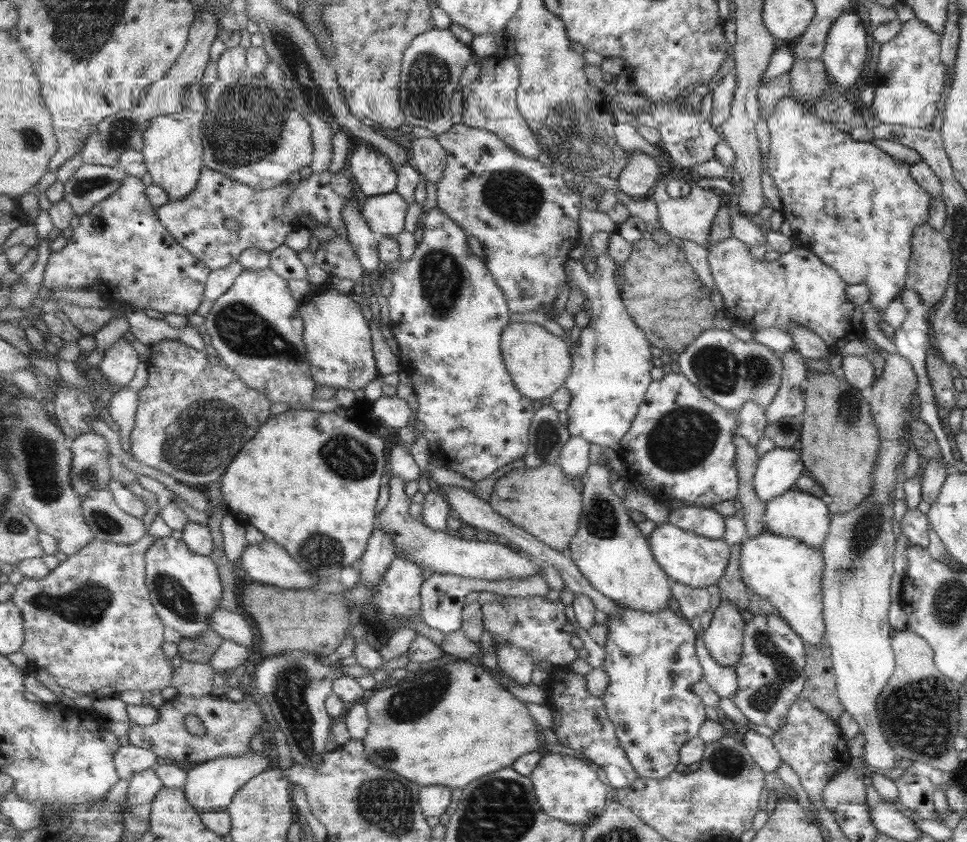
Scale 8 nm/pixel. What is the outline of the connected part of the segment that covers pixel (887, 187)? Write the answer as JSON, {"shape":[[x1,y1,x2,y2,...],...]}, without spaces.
{"shape":[[784,96,775,109,771,112,768,118,765,120,767,130,770,136,769,142,769,159,767,161,767,172,769,176,773,178,775,186,781,198,781,214,784,220,789,222,792,235,797,238,798,244,801,247,811,251,811,253,817,256,819,261,826,264,829,268,832,268,836,275,846,284,866,284,868,288,868,302,870,302,876,310,880,313,879,328,882,330,885,336,892,338,894,330,885,323,881,310,899,295,903,289,905,289,904,278,906,275,908,261,911,255,910,238,914,228,927,222,928,214,928,202,929,195,921,188,913,178,909,175,908,163,897,160,893,153,886,153,885,151,877,148,874,144,867,141,854,141,851,139,850,134,847,132,841,132,837,130,831,123,827,123,813,113,813,108,806,108,799,101,793,99,791,96]]}

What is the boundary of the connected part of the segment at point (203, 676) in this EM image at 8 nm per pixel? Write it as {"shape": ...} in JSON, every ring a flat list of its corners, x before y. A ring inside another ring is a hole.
{"shape":[[182,661,174,669,172,686,178,690,181,696,202,697,213,692,215,682,213,674,216,670,211,663]]}

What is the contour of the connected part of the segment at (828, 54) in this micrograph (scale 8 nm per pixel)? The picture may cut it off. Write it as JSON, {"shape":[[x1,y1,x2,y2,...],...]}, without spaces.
{"shape":[[849,6,849,9,845,9,829,27,823,52,819,58,833,87,845,91,853,86,859,76,859,71,863,68,863,63,869,58,867,46,863,23,857,16,856,8]]}

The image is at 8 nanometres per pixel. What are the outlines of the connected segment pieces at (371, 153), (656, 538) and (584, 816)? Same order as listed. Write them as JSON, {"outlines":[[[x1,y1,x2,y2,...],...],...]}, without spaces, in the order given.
{"outlines":[[[351,140,346,166,363,198,397,190,397,172,390,158,366,142]],[[670,523,659,525,648,541,655,558,671,580,693,588,719,584,730,558,730,547,721,538,705,538]],[[544,754,537,768,531,773,538,803,549,815,569,824,590,825,604,813,607,803,607,785,597,776,595,769,583,760,563,754]]]}

